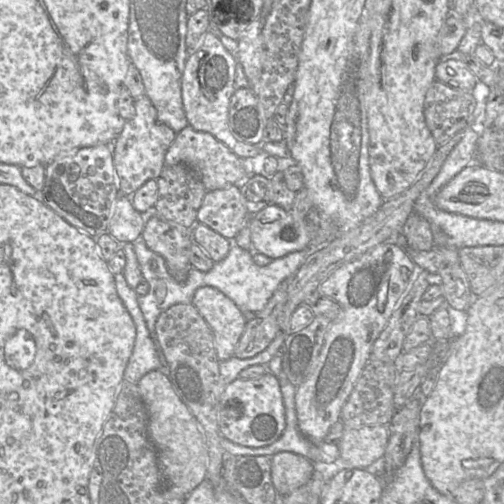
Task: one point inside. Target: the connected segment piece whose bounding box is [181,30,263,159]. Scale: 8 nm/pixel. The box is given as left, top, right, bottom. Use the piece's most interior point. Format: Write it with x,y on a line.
208,81

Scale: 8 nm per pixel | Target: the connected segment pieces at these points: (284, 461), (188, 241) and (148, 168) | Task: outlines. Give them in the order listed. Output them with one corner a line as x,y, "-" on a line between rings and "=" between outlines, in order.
282,451
272,456
271,478
279,496
290,494
308,483
313,472
312,462
297,453
=
157,214
146,216
141,235
150,250
162,256
168,273
182,283
190,268
190,248
193,241
192,229
167,221
=
144,95
135,100
135,115
125,121
112,144
113,161
121,195
132,196
144,183
157,179
165,165
165,155
177,133
160,122
150,99

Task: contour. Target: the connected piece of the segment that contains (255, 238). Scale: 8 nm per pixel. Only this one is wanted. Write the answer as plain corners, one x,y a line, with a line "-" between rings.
275,204
268,205
264,209
260,210
256,215
252,216
250,219
250,228
251,228
251,240
253,243
253,251
264,254
272,259
281,258
289,253
304,250
307,248
317,248
317,247
312,247
312,240
314,239
314,232
312,230
309,230
309,228
306,224
306,220
305,219
303,219
303,220
295,219
290,212
285,211
283,208
281,208

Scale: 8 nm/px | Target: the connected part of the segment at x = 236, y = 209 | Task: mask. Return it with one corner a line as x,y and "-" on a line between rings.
231,185
206,191
197,213
197,222
228,240
234,240
249,216
239,185

